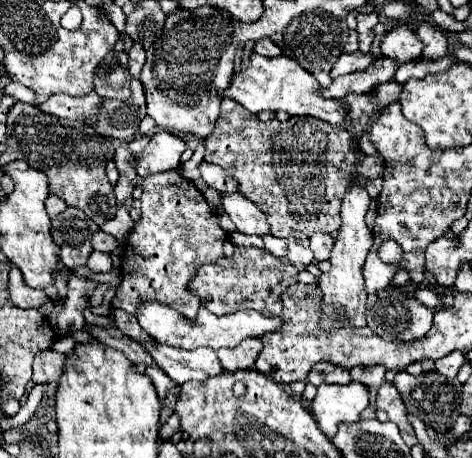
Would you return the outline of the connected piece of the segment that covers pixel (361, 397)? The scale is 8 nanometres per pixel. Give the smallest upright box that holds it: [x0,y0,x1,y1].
[312,381,370,437]

